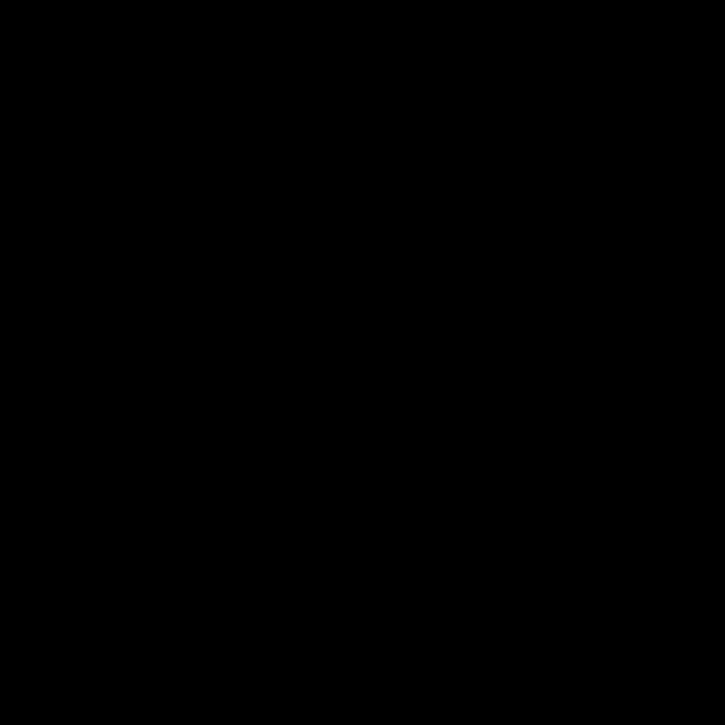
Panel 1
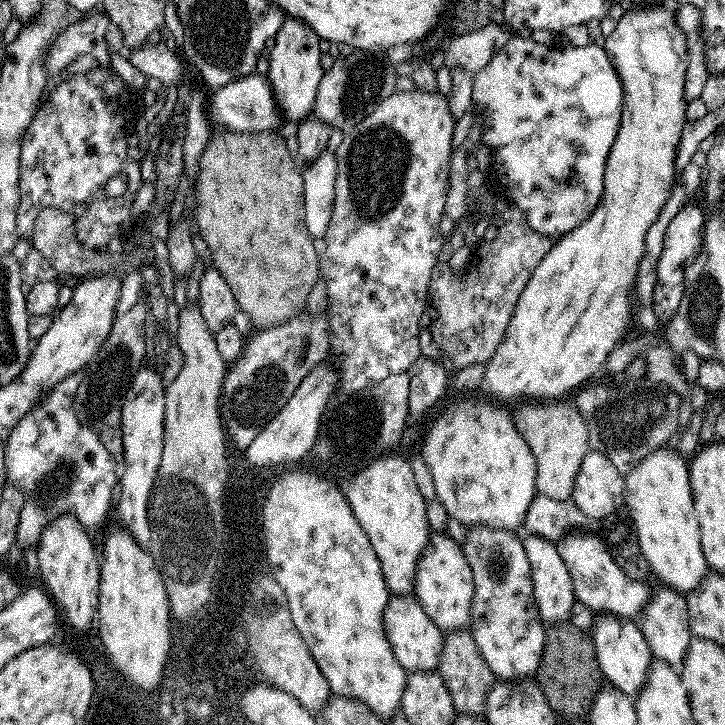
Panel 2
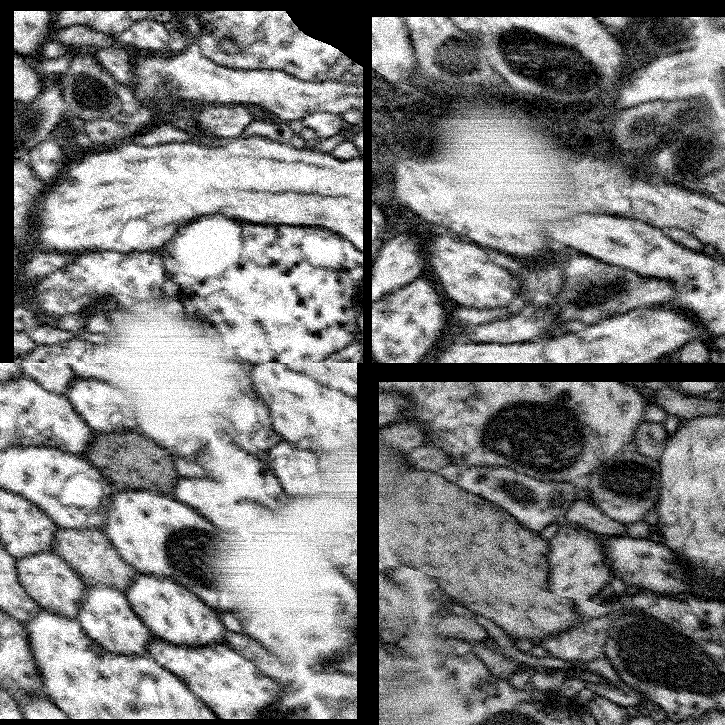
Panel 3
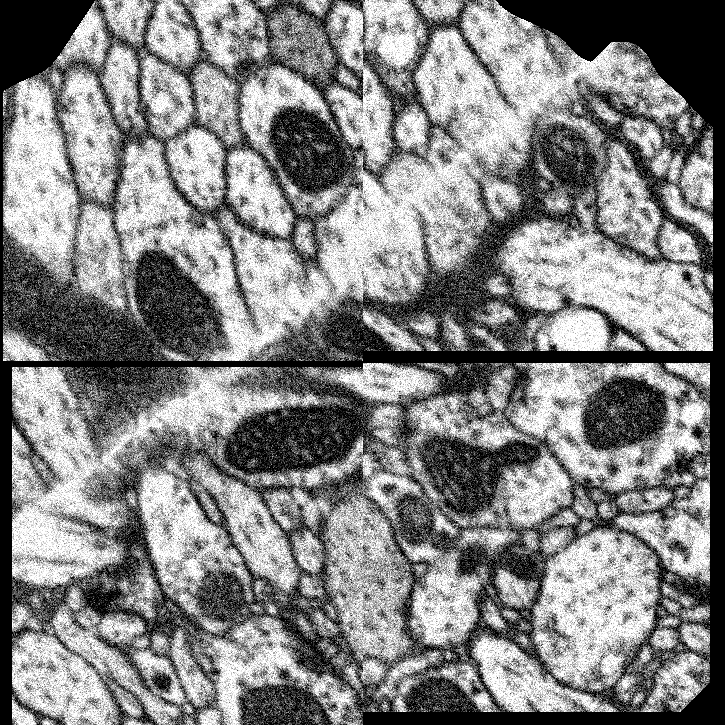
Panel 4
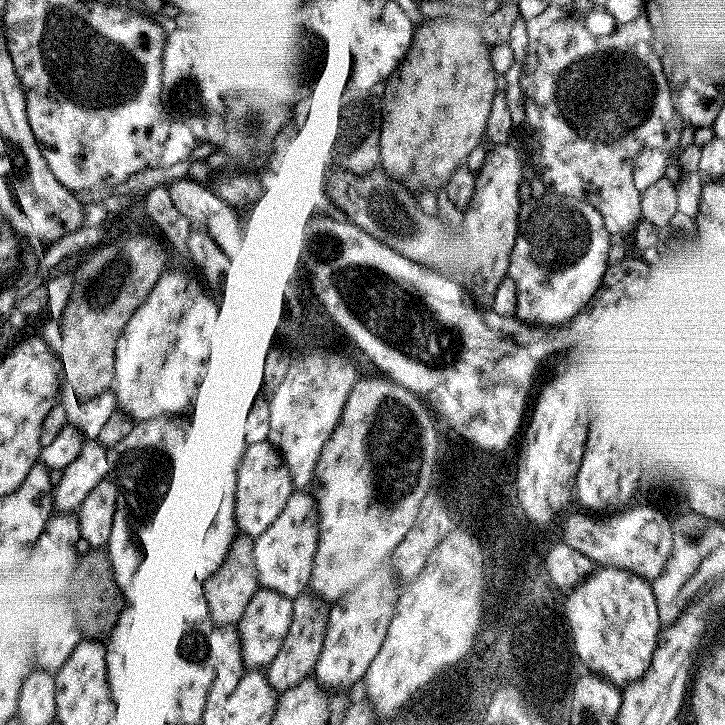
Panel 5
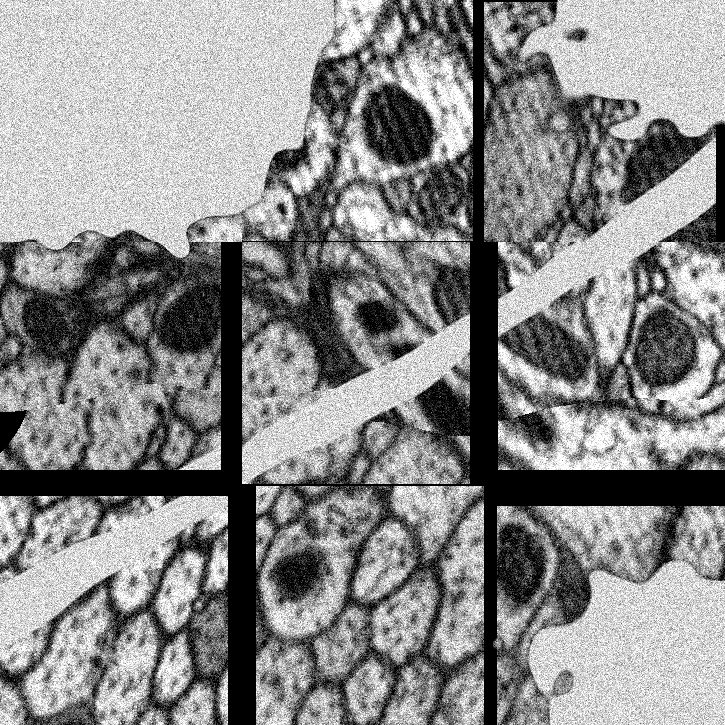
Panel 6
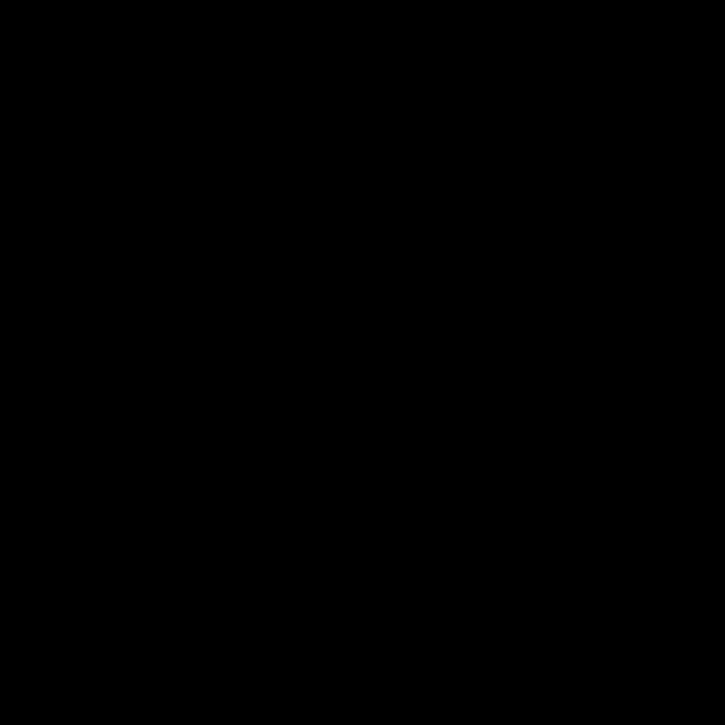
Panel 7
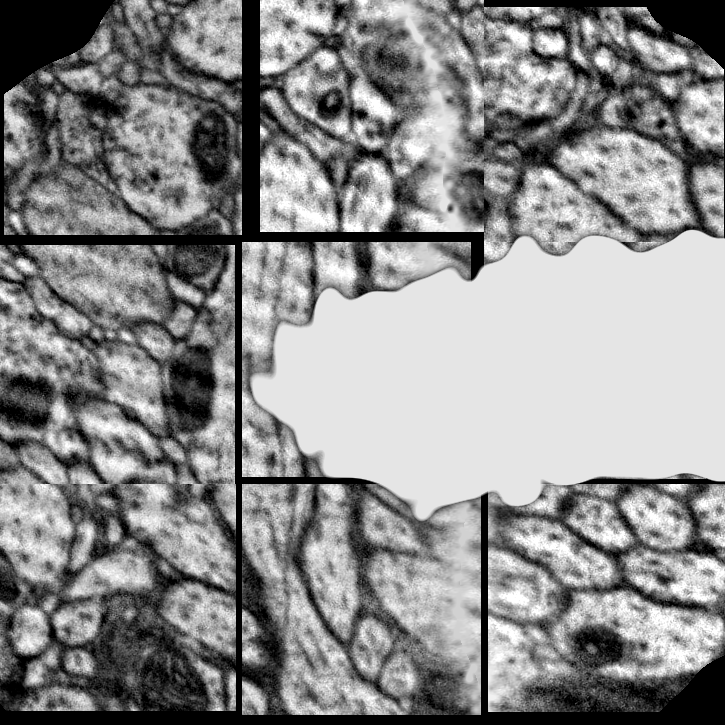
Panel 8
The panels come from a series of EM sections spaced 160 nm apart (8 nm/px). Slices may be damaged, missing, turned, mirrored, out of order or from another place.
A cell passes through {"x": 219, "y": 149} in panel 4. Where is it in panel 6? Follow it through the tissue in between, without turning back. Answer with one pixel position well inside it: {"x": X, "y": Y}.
{"x": 402, "y": 622}

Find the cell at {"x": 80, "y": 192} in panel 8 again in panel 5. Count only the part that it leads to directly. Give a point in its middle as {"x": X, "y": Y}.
{"x": 436, "y": 103}

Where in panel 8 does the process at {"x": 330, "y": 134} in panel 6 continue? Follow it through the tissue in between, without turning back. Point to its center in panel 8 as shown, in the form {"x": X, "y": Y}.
{"x": 316, "y": 91}

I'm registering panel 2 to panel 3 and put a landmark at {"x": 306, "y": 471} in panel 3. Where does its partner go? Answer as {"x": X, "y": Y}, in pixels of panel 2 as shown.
{"x": 597, "y": 472}

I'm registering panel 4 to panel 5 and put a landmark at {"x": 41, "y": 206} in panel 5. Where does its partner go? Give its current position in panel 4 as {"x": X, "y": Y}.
{"x": 581, "y": 278}

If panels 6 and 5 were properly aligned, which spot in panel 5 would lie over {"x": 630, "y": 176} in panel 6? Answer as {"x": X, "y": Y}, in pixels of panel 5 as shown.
{"x": 560, "y": 87}

